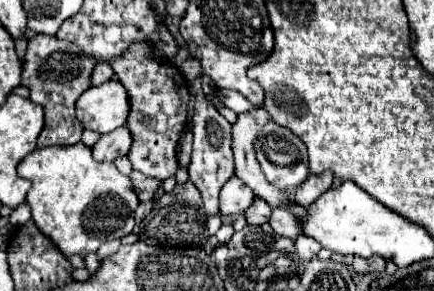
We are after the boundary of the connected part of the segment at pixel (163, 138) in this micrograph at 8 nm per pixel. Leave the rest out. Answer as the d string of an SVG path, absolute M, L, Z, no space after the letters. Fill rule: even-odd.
M151 43L131 45L119 57L111 59L109 65L115 69L119 81L131 97L131 117L127 119L127 127L135 137L135 145L127 157L133 169L145 173L147 177L159 177L159 181L173 177L179 167L177 147L181 131L187 125L187 103L191 99L183 73L173 63L167 65L153 59Z

